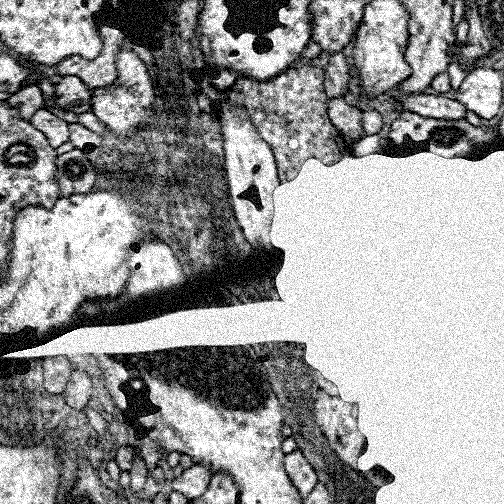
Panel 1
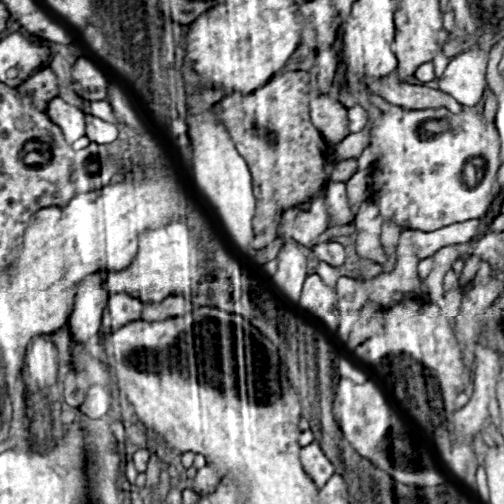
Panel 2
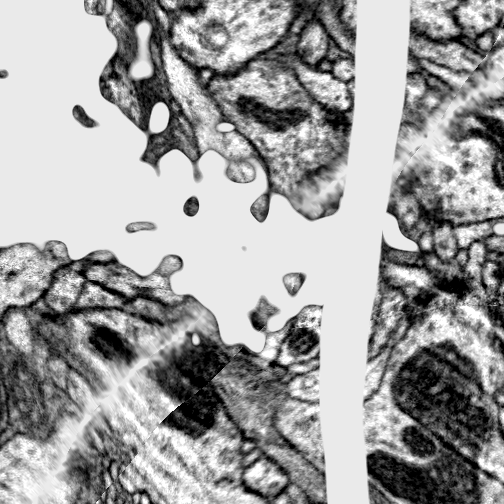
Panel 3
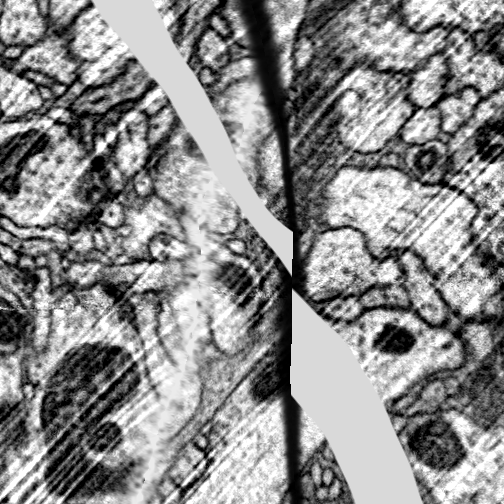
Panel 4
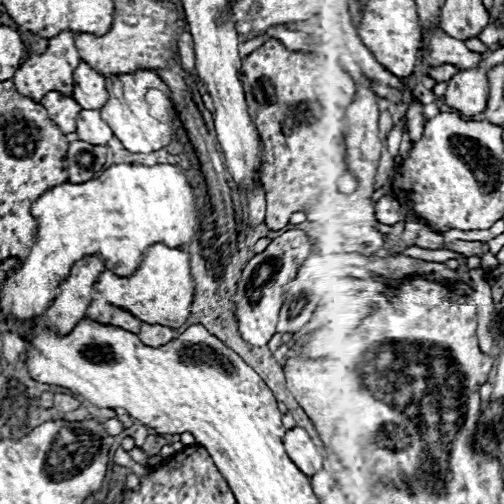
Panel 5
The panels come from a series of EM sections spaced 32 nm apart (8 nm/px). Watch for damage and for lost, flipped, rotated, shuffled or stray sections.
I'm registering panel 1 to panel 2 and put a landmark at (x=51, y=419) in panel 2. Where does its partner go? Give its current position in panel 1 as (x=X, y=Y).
(x=30, y=407)

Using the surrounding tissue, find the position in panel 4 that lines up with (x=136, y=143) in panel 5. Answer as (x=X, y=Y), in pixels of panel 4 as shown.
(x=374, y=144)

